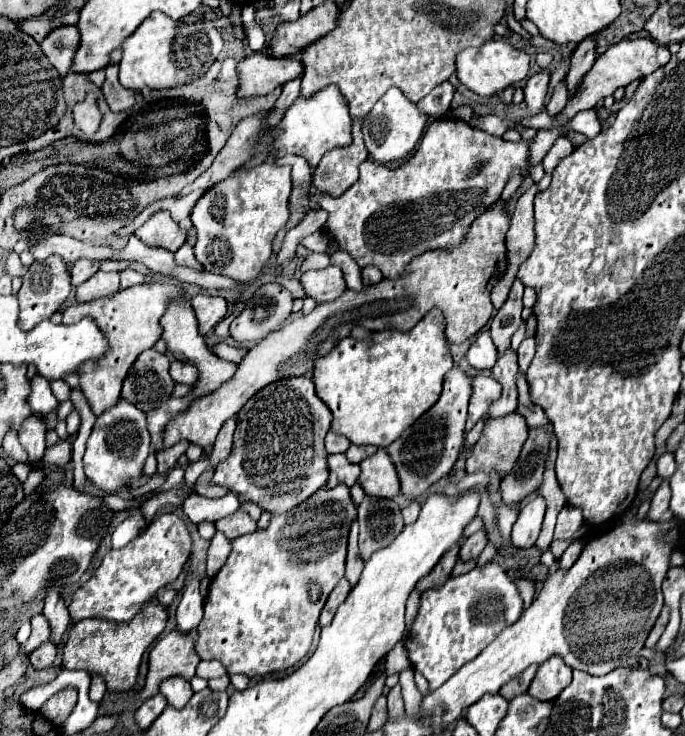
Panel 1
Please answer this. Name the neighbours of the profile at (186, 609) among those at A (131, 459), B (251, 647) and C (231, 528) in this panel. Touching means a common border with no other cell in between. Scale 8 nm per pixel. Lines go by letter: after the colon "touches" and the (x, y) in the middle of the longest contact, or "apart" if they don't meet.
A: apart
B: touches (203, 614)
C: apart

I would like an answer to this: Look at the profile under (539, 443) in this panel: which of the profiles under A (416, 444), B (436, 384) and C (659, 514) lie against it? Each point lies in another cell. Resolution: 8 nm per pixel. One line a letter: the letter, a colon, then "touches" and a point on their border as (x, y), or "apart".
A: apart
B: apart
C: apart

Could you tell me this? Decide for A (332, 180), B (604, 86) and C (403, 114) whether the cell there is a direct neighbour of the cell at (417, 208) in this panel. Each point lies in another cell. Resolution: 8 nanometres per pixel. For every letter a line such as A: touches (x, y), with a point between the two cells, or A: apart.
A: touches (350, 186)
B: touches (528, 154)
C: touches (419, 141)

